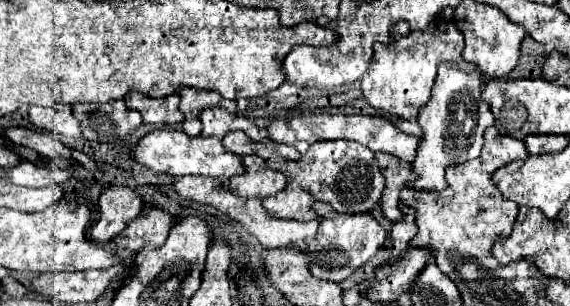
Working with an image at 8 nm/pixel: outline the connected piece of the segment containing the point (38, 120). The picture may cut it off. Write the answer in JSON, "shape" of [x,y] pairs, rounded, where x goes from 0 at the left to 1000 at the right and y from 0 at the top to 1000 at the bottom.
{"shape":[[[58,343],[51,356],[51,389],[65,422],[104,435],[114,448],[142,448],[139,395],[125,376],[121,343],[93,343],[93,350]]]}

